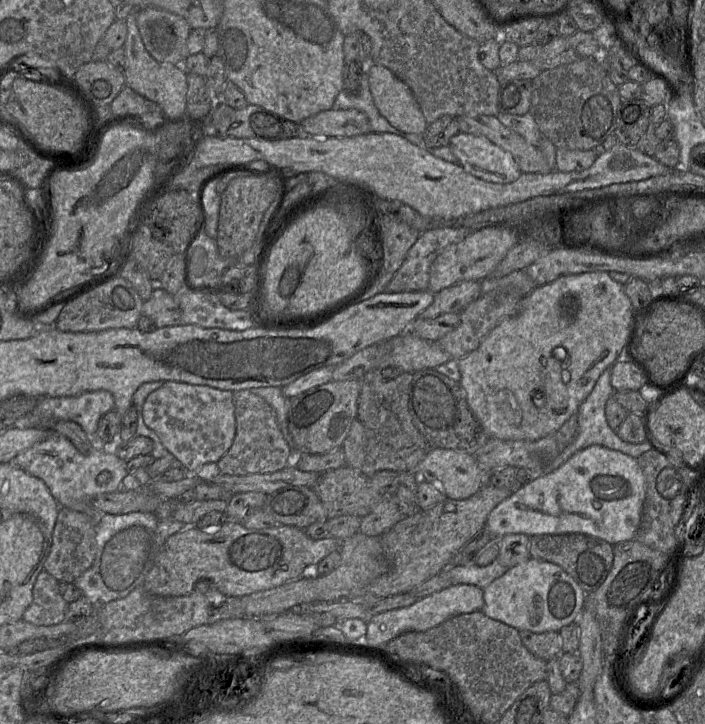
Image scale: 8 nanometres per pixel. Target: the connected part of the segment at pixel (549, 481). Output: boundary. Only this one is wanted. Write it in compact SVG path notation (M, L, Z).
M591 445L558 469L532 475L530 481L489 513L483 530L495 538L515 533L580 533L616 545L635 538L644 498L645 478L637 460L620 451Z

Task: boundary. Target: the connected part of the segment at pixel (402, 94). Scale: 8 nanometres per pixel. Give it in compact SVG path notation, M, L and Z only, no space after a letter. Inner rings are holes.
M377 63L368 64L368 78L374 103L381 115L400 131L423 135L427 123L409 86Z

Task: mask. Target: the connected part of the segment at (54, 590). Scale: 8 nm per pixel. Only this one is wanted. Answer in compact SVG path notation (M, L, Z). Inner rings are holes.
M42 570L33 586L33 600L22 619L37 626L52 626L65 620L68 603L59 592L59 581Z

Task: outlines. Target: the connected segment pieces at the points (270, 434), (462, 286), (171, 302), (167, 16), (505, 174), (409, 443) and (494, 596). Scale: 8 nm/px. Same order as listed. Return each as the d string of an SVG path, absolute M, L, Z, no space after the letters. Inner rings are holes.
M251 390L233 393L235 406L236 434L232 446L217 462L220 474L244 476L273 473L290 463L291 450L279 428L272 407Z
M463 281L434 294L432 304L418 316L421 319L433 319L446 313L461 313L481 294L480 281Z
M156 286L150 298L143 303L142 316L152 319L158 328L180 324L181 309L175 297L159 286Z
M146 7L137 14L137 26L146 50L160 63L182 65L187 55L187 40L192 31L181 16L156 7Z
M459 132L449 147L466 172L486 182L508 184L522 174L512 155L484 136Z
M372 369L368 373L366 373L361 379L355 379L355 380L361 380L361 391L358 398L358 410L357 410L356 417L352 423L348 436L344 440L341 447L341 449L343 450L345 454L346 466L351 467L357 471L360 471L362 474L364 474L367 477L371 477L375 473L379 471L383 471L383 470L395 471L398 473L415 473L416 472L417 466L427 454L429 447L423 435L415 427L411 414L408 409L409 386L412 382L412 378L413 378L413 373L403 372L395 379L386 380L385 378L382 377L381 370Z
M529 558L507 569L501 577L483 589L484 604L481 612L518 631L559 632L564 626L577 622L585 597L586 593L560 566Z

